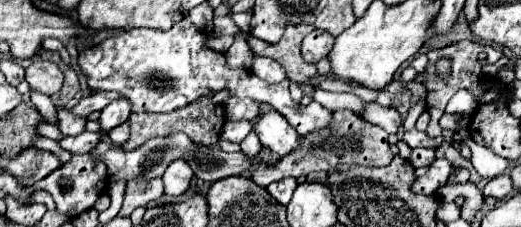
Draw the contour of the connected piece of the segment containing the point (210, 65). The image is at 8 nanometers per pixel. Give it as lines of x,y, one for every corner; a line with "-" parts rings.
185,16
167,32
133,28
111,36
93,48
85,48
79,52
79,68
87,78
89,90
119,92
131,102
131,112
171,112
195,102
205,94
229,90
231,96
269,104
273,110
283,114
301,136
317,128
325,128
331,122
331,110
323,108
321,104
295,104
289,96
287,80
279,84
267,84
265,80
257,78
253,70
229,68
225,54
207,46
207,34
201,34
189,16

